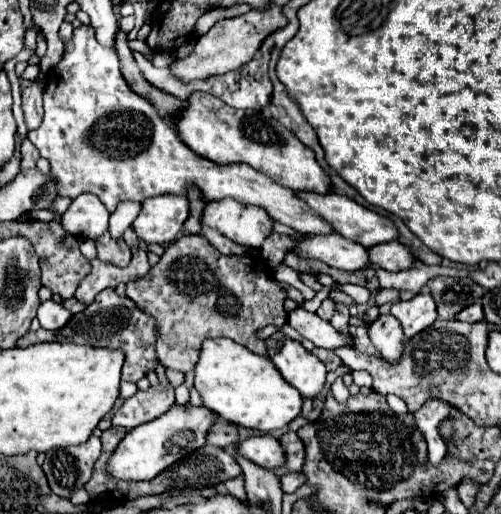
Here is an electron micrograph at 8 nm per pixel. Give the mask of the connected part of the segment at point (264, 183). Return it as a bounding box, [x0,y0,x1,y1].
[28,26,334,236]

